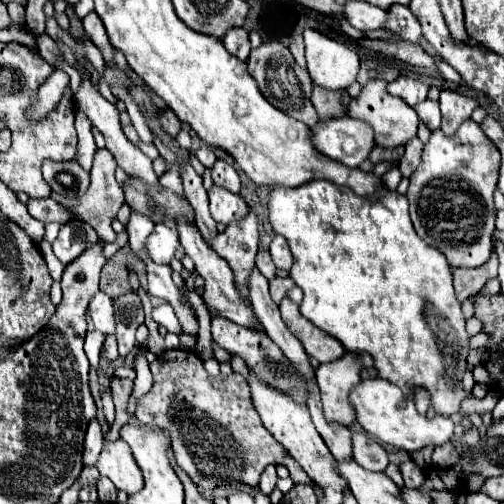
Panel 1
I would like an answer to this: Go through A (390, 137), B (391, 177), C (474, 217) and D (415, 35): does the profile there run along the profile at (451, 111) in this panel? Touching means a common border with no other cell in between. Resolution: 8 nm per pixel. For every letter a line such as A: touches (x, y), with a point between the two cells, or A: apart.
A: apart
B: apart
C: touches (455, 131)
D: apart

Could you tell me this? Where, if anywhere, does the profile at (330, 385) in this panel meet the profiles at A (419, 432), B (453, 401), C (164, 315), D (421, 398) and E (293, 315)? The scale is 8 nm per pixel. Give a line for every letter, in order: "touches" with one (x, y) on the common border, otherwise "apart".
A: touches (351, 403)
B: touches (351, 352)
C: apart
D: apart
E: touches (333, 360)

